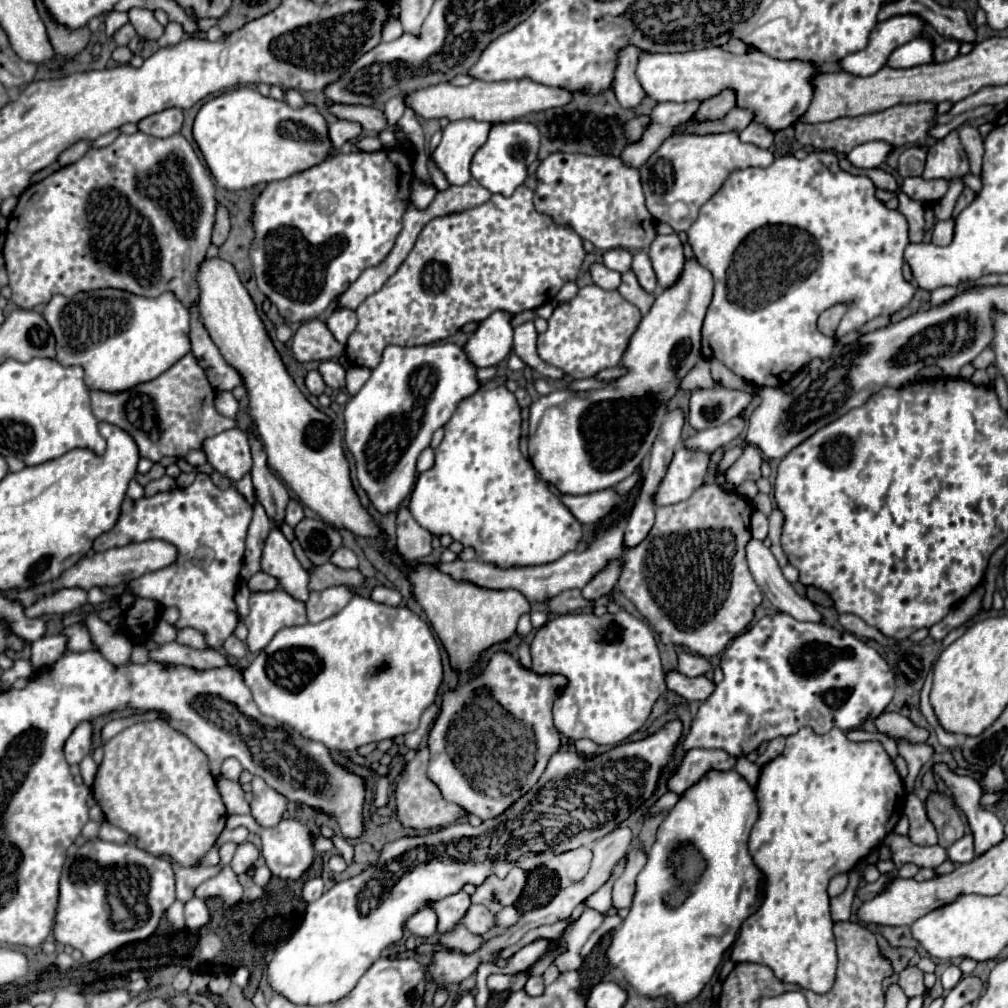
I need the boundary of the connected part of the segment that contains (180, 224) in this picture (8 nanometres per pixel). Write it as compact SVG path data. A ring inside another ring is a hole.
M143 132L135 134L119 134L117 140L109 146L97 148L89 146L87 154L77 160L75 164L69 164L53 174L49 174L45 180L29 186L21 196L15 206L15 210L9 216L9 226L7 226L7 238L3 246L3 258L5 258L5 268L9 274L9 288L13 292L11 300L19 308L39 308L39 304L47 304L51 296L63 294L63 296L75 296L77 292L89 292L89 290L99 290L99 288L117 288L131 292L135 296L145 296L145 298L157 298L163 292L173 292L175 298L185 304L185 308L193 308L199 302L199 284L197 284L197 274L199 268L207 256L207 250L211 246L211 232L215 226L215 188L213 182L199 162L197 154L193 152L193 146L181 136L175 134L171 138L155 138Z

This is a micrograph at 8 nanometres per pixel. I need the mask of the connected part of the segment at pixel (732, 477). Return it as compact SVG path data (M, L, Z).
M747 446L739 460L727 470L727 480L739 486L745 480L761 478L761 452L757 446Z

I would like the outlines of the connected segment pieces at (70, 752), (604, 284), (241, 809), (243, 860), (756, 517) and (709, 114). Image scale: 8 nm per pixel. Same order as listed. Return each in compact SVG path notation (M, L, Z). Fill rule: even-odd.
M81 722L65 742L65 758L69 764L79 764L91 752L91 722Z
M595 262L591 264L589 268L589 274L593 278L593 282L603 288L603 290L615 290L619 284L621 284L621 274L615 272L615 270L609 270L605 264L601 262Z
M219 774L219 792L223 796L223 802L227 806L227 810L235 812L235 814L249 814L249 804L245 802L245 792L239 786L239 782L225 778L223 774Z
M239 844L237 847L237 852L235 852L235 858L231 862L231 868L235 874L243 874L247 872L247 868L251 868L257 860L259 852L253 844Z
M755 510L751 514L751 534L757 540L765 540L765 536L767 536L767 516L759 510Z
M721 92L719 96L701 102L699 110L693 114L693 122L711 122L711 120L721 120L727 116L727 112L735 106L735 94L733 92Z

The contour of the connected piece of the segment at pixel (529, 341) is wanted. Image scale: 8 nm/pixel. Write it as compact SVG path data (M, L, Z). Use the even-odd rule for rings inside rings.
M525 322L515 328L515 338L513 338L513 352L527 364L527 366L537 366L543 364L543 360L537 356L535 350L537 342L537 330L533 322Z

